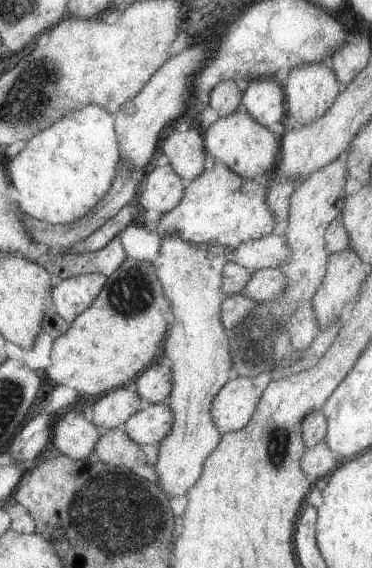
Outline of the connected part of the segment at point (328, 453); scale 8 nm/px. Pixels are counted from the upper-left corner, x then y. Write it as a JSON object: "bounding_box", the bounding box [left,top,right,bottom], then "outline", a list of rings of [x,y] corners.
{"bounding_box":[301,442,341,484],"outline":[[[320,442],[301,457],[301,466],[310,483],[321,484],[340,465],[341,459],[326,445]]]}

